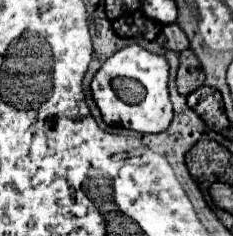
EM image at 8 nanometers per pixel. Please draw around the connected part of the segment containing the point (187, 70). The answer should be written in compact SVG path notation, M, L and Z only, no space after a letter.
M192 50L180 52L180 68L176 74L176 86L182 96L188 96L194 92L198 86L204 84L204 72L200 68L198 58L194 56Z

